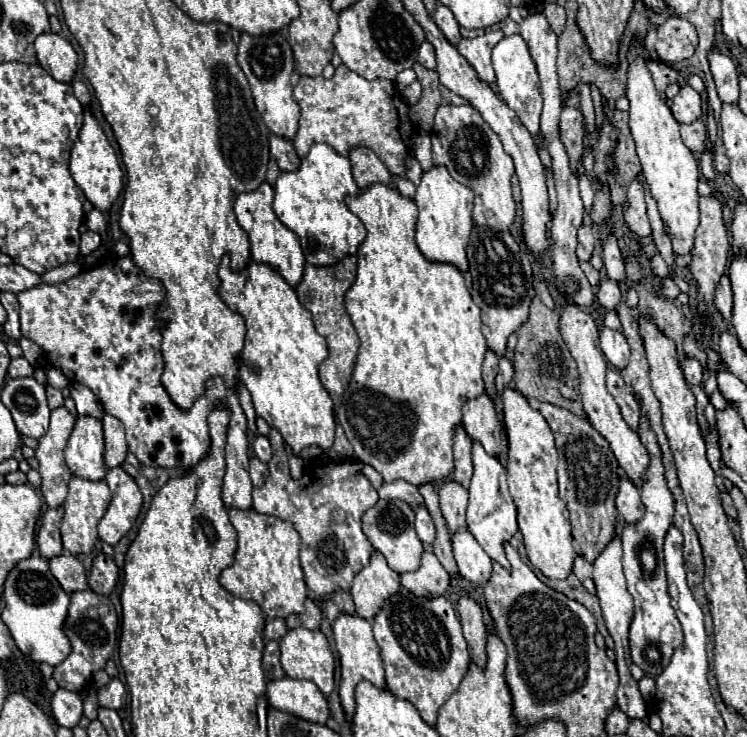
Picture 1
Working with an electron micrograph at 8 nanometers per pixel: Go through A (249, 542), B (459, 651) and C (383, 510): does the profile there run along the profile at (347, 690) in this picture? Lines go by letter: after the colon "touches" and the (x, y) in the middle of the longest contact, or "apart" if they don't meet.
A: apart
B: touches (379, 652)
C: apart

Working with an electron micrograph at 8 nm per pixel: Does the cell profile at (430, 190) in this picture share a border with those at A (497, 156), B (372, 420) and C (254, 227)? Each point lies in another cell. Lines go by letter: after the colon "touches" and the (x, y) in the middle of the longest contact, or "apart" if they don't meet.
A: touches (461, 184)
B: touches (419, 248)
C: apart

